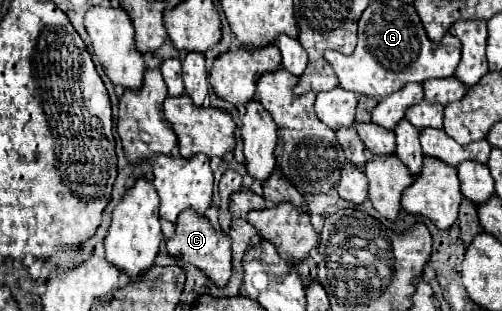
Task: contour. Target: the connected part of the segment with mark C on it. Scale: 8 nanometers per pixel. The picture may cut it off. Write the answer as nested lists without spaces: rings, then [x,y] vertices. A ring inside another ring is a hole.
[[[185,209],[175,223],[175,235],[171,239],[167,239],[167,251],[171,255],[179,255],[185,261],[193,263],[195,267],[203,269],[205,275],[217,283],[217,285],[225,285],[229,281],[231,275],[231,239],[223,229],[215,229],[207,217],[199,215],[193,209]]]

